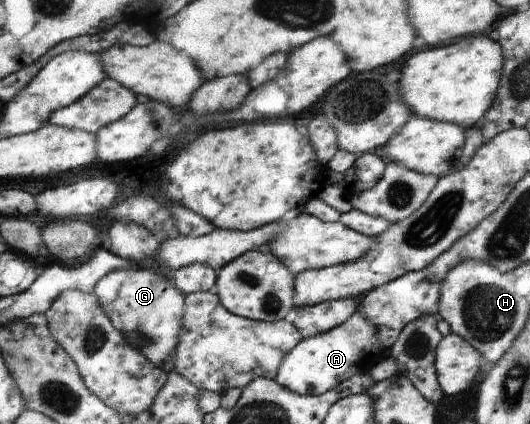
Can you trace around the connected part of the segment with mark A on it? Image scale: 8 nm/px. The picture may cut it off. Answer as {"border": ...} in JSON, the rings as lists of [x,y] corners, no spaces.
{"border":[[[358,311],[338,328],[320,333],[315,337],[302,338],[302,343],[293,349],[282,361],[275,380],[279,385],[294,390],[303,396],[322,396],[331,389],[338,388],[356,373],[368,373],[382,356],[378,329],[368,318]]]}

